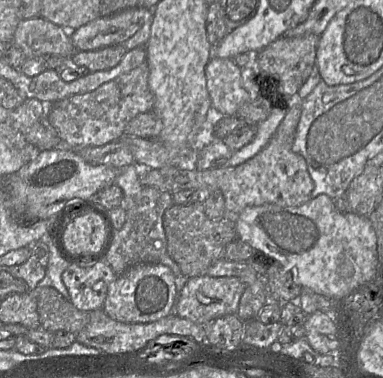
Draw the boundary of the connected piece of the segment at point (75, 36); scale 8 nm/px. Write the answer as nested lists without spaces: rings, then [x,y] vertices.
[[[137,7],[95,19],[69,32],[76,51],[94,51],[122,45],[148,20],[152,21],[152,9]]]

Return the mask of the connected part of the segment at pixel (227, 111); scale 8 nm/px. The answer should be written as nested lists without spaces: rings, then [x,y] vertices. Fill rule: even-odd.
[[[214,55],[206,65],[211,107],[224,116],[234,116],[244,103],[250,101],[242,85],[241,70],[234,59]]]

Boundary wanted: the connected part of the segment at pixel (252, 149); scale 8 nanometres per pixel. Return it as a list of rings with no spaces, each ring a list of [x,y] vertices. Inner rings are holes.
[[[280,101],[279,103],[277,102],[277,104],[273,102],[273,110],[271,114],[267,117],[267,119],[257,124],[256,134],[253,140],[238,151],[234,151],[232,157],[221,167],[238,166],[262,151],[271,140],[280,123],[285,118],[288,108],[284,107],[287,103],[288,101]]]

